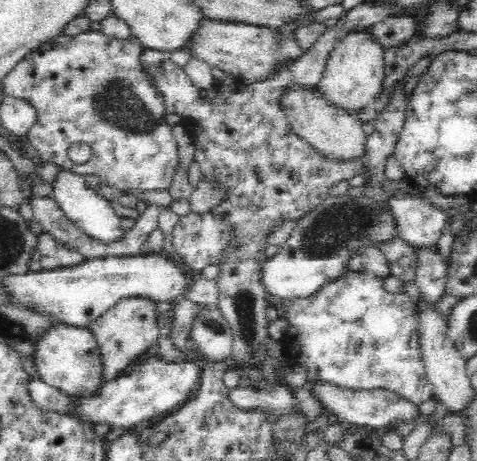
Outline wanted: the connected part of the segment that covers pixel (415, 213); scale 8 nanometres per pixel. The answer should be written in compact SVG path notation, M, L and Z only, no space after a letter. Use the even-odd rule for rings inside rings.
M393 196L387 201L396 218L398 237L413 247L431 248L445 227L446 214L419 196Z

